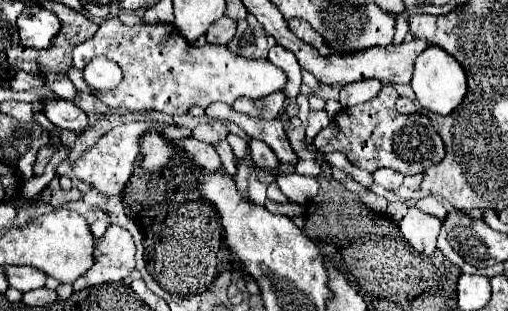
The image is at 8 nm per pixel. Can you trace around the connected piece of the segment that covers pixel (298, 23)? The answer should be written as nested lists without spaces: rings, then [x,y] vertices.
[[[293,18],[293,20],[289,20],[289,28],[297,38],[301,38],[303,42],[317,48],[319,54],[323,54],[323,56],[331,54],[331,46],[327,46],[327,42],[323,38],[319,38],[319,34],[315,30],[311,30],[309,22],[303,22],[301,18]]]

